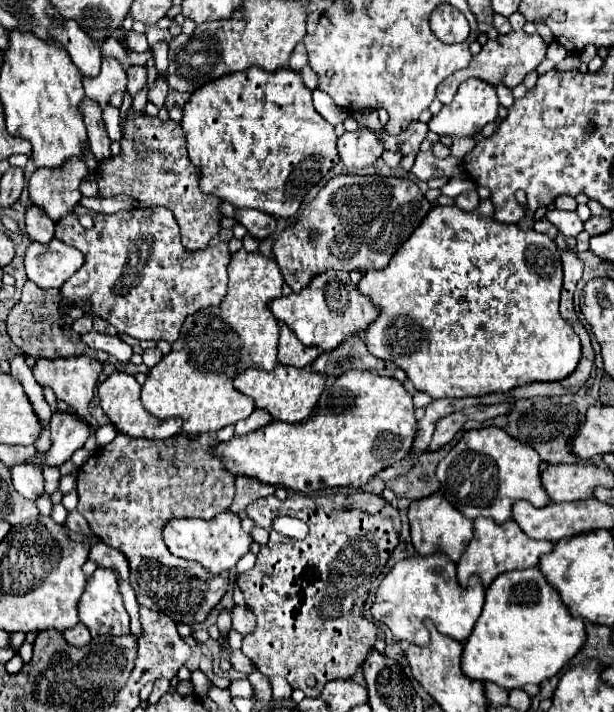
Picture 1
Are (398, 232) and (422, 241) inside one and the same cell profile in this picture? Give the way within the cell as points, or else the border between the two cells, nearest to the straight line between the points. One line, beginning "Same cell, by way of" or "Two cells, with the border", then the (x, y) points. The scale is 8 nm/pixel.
Two cells, with the border (391, 259), (395, 252), (410, 239), (415, 228), (422, 224), (422, 221), (426, 219), (428, 214)

